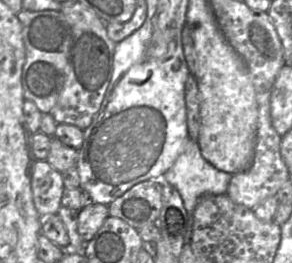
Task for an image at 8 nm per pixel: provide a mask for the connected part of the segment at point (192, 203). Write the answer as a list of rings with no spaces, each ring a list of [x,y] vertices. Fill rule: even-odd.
[[[188,139],[183,152],[162,176],[180,194],[190,223],[198,199],[206,194],[224,194],[233,174],[220,171],[201,155],[198,141]]]

